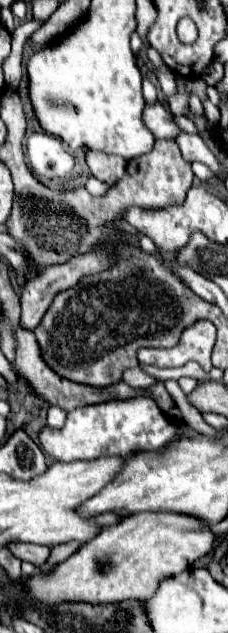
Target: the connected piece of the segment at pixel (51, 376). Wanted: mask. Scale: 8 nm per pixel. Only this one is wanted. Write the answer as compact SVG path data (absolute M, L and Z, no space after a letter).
M21 326L17 330L17 372L21 376L25 376L29 380L29 386L37 392L37 396L41 396L43 400L47 400L49 404L57 404L59 408L65 408L67 412L79 408L79 406L89 406L89 404L101 404L101 402L109 402L109 400L129 400L129 398L137 398L137 396L149 396L153 398L153 394L149 390L135 390L127 384L113 384L109 388L93 388L93 386L85 386L85 384L77 384L71 382L59 374L55 374L47 362L41 356L41 348L37 344L37 338L33 332L25 332Z

